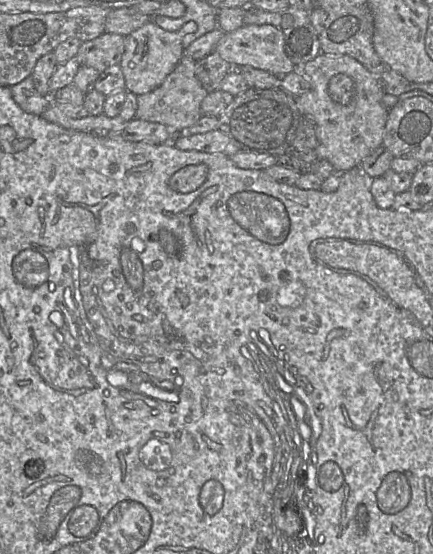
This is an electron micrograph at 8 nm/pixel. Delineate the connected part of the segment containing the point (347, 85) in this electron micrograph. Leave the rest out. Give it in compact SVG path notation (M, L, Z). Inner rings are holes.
M320 53L314 59L308 61L301 67L301 72L305 75L305 77L309 80L311 84L311 88L308 92L295 97L296 105L301 113L305 113L312 117L316 124L316 132L319 141L319 156L321 159L328 160L333 167L335 168L336 172L345 172L350 169L359 167L362 160L372 154L377 148L379 148L383 143L383 135L384 135L384 128L386 125L388 112L389 110L383 105L382 98L384 96L384 92L376 79L372 76L372 74L356 59L350 56L344 55L326 55Z

